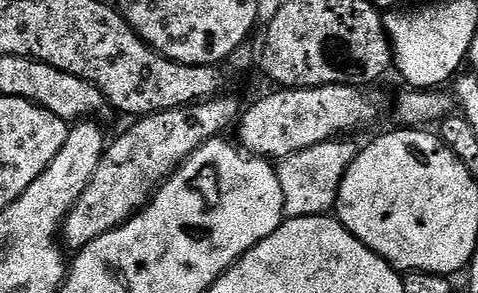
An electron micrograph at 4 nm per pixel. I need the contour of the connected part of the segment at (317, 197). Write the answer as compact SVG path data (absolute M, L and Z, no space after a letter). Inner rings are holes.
M343 141L318 143L304 151L293 153L278 164L281 193L283 194L283 214L288 219L321 215L334 208L343 174L347 172L349 154Z

